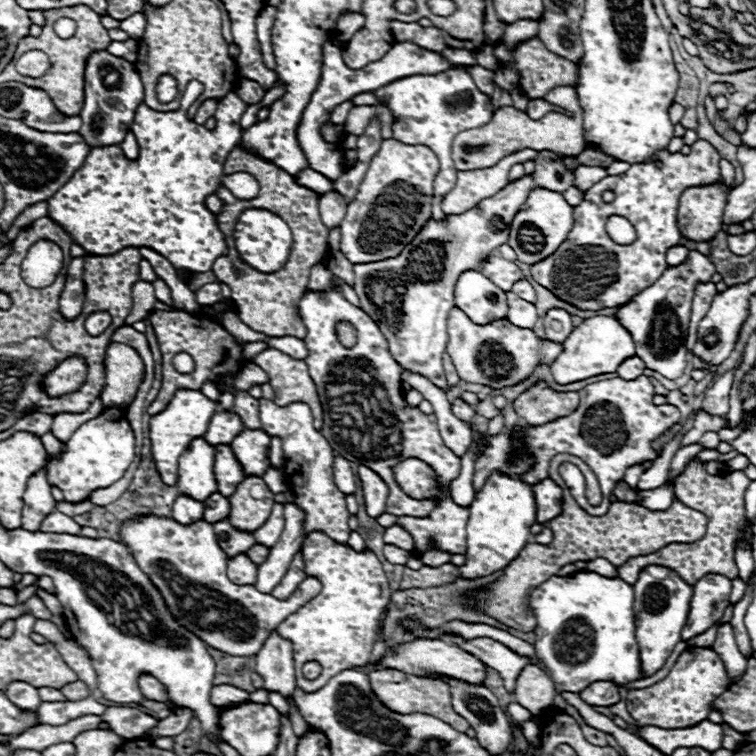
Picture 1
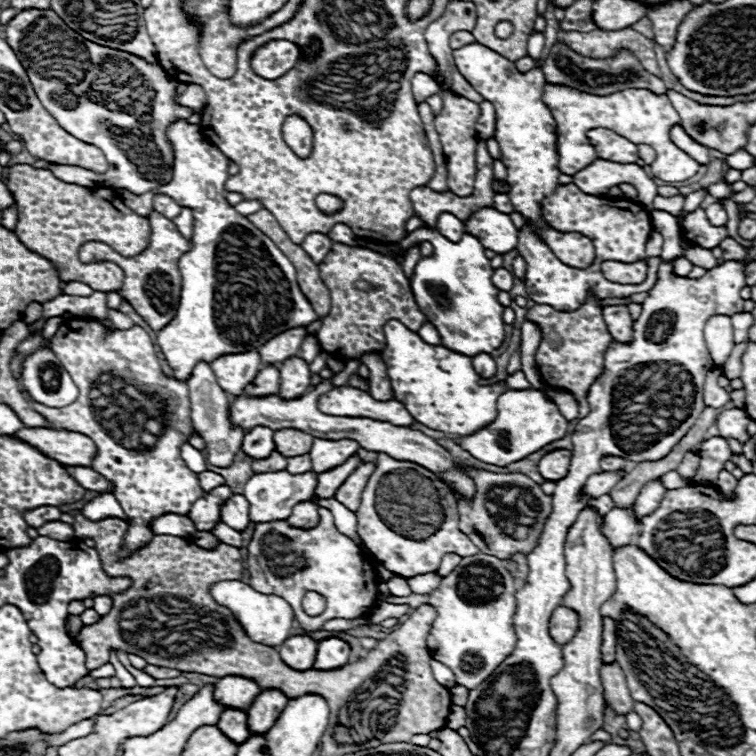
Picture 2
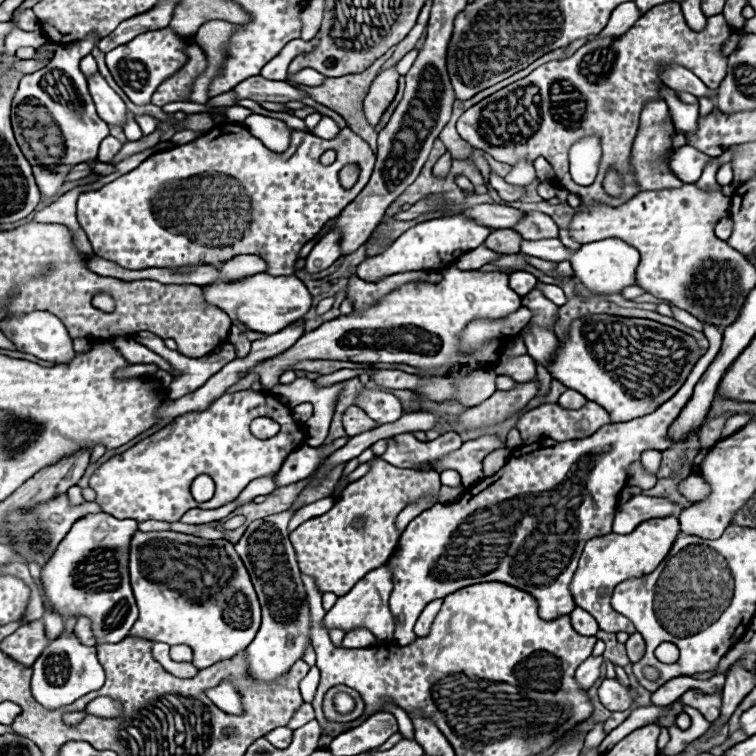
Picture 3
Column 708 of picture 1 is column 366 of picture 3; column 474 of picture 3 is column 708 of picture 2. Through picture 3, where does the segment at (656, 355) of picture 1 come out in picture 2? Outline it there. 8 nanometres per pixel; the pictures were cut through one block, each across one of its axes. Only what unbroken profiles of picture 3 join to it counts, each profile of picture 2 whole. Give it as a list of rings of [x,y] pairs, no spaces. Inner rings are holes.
[[[698,208],[696,212],[692,212],[684,218],[684,222],[680,224],[680,232],[688,244],[704,246],[704,248],[716,248],[728,236],[728,230],[724,226],[714,228],[708,222],[702,208]]]

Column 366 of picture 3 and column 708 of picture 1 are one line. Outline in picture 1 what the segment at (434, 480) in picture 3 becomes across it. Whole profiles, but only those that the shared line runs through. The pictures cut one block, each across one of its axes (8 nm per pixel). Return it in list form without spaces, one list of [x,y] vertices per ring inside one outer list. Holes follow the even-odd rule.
[[[694,456],[688,462],[686,470],[676,478],[676,492],[686,506],[696,508],[708,518],[706,534],[702,536],[702,540],[696,540],[696,542],[674,542],[652,554],[634,556],[626,560],[622,566],[618,566],[618,576],[622,576],[622,580],[632,584],[638,578],[638,572],[646,564],[662,564],[662,566],[674,568],[688,584],[696,584],[696,580],[700,580],[708,572],[718,572],[722,576],[736,578],[738,568],[734,562],[734,540],[740,538],[738,532],[740,532],[740,526],[744,524],[744,490],[748,488],[748,484],[750,480],[742,470],[712,476],[706,472],[706,462],[700,462]]]

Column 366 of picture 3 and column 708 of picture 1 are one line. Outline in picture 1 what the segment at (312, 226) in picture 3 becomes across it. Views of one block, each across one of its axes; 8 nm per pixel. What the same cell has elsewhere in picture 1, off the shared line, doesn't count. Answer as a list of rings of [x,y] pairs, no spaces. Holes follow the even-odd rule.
[[[696,140],[688,156],[658,152],[658,160],[662,162],[660,168],[652,162],[634,164],[624,174],[606,176],[596,182],[584,194],[584,200],[574,206],[574,228],[560,244],[558,252],[530,266],[532,278],[560,300],[580,310],[600,310],[626,304],[638,292],[654,284],[654,280],[658,280],[666,270],[666,250],[680,242],[676,220],[680,194],[692,184],[710,184],[718,180],[720,174],[720,156],[704,140]],[[604,190],[614,192],[614,200],[610,204],[602,202]],[[614,214],[632,222],[638,234],[634,244],[620,246],[610,240],[604,224],[606,218]]]

